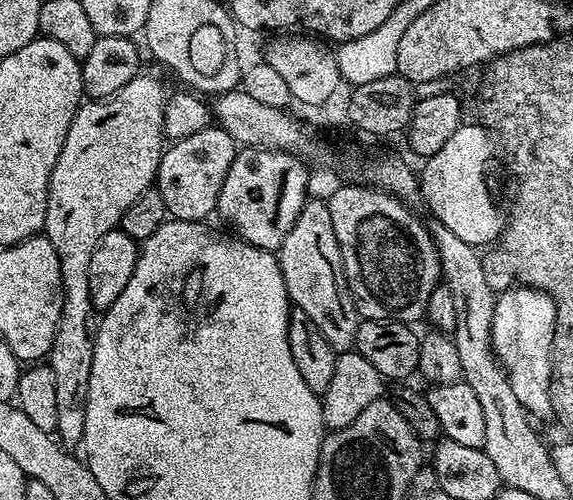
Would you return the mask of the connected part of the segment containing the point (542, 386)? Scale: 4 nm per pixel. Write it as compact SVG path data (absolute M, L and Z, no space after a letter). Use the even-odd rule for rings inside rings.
M516 286L497 296L492 316L493 352L508 374L515 398L534 421L553 416L551 378L553 377L553 335L557 307L547 293L532 286Z

